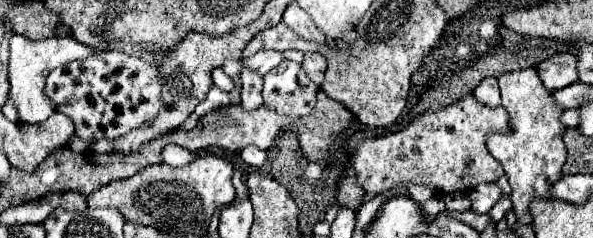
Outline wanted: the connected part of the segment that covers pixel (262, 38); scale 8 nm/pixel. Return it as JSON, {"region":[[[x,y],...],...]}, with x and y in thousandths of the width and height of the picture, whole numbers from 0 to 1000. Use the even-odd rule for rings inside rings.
{"region":[[[477,88],[467,97],[464,113],[454,113],[447,130],[440,130],[437,147],[430,147],[413,214],[410,214],[410,248],[417,248],[420,231],[430,231],[433,214],[444,206],[460,206],[460,214],[484,214],[484,206],[508,206],[514,214],[514,164],[508,164],[494,122],[487,122]]]}

